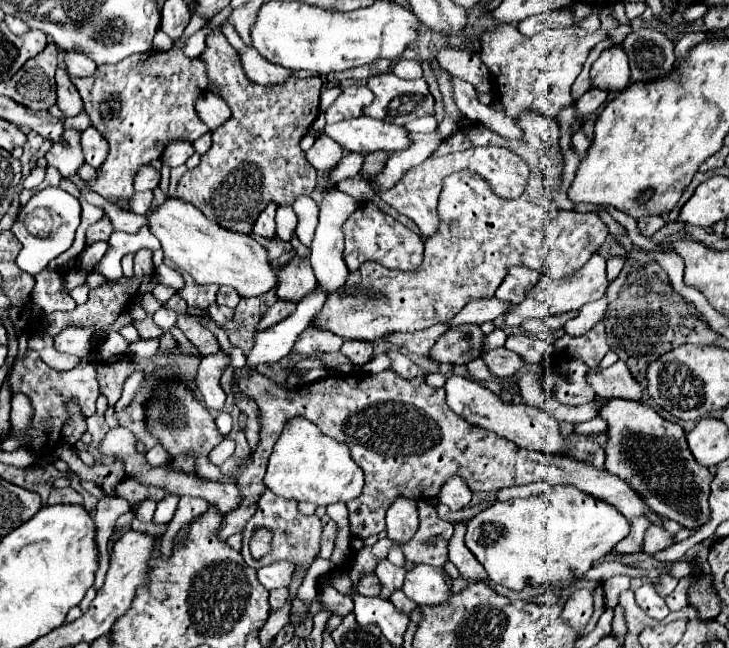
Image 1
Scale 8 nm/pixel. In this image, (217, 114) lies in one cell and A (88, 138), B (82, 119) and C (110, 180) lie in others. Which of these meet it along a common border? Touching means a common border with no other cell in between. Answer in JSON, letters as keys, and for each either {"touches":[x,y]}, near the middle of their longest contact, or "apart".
{"A":"apart","B":"apart","C":{"touches":[198,115]}}

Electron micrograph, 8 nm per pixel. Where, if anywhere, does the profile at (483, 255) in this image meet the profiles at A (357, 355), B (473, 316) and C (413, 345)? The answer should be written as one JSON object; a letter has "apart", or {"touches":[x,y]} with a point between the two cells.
{"A":{"touches":[358,341]},"B":{"touches":[467,304]},"C":{"touches":[413,331]}}

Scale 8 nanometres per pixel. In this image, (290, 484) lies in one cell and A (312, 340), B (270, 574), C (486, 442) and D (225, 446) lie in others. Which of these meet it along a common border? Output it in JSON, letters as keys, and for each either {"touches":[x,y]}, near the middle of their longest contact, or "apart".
{"A":"apart","B":"apart","C":{"touches":[326,436]},"D":"apart"}

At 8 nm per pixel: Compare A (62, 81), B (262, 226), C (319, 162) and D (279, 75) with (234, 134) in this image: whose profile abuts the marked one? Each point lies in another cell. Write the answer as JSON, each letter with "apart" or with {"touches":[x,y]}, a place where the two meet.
{"A":"apart","B":{"touches":[261,212]},"C":{"touches":[309,162]},"D":{"touches":[243,68]}}

